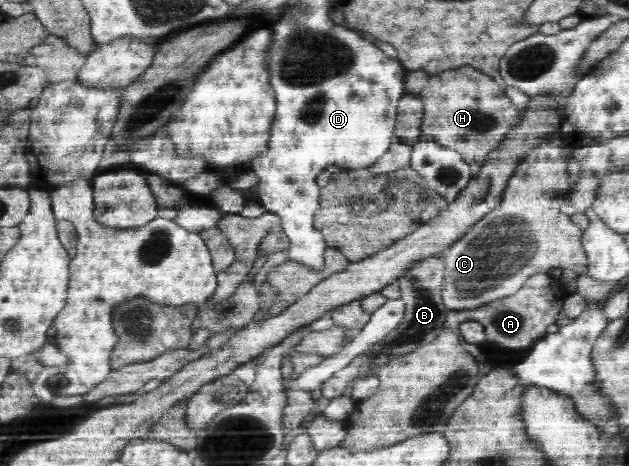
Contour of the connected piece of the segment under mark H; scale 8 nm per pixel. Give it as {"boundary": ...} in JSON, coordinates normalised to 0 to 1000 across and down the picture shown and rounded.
{"boundary":[[[747,139],[685,163],[666,210],[674,234],[672,296],[727,322],[747,354],[752,376],[773,343],[773,330],[801,296],[808,275],[824,262],[825,234],[800,197],[800,187],[787,167]]]}

